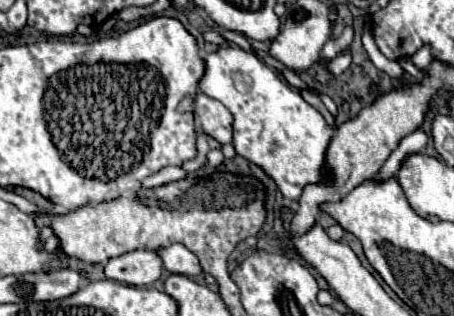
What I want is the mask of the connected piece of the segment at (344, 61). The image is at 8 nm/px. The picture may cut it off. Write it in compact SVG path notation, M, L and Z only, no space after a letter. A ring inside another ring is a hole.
M342 51L338 57L334 57L330 63L328 63L328 69L334 73L334 75L340 75L342 71L346 71L350 65L350 51Z

